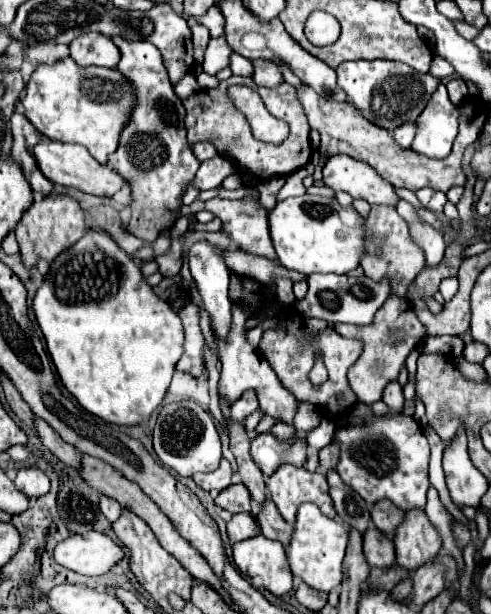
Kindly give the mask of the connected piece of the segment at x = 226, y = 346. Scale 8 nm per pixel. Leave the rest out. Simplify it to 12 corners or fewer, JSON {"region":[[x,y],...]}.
{"region":[[246,307],[232,309],[220,395],[234,403],[256,389],[266,415],[292,423],[298,401],[246,341]]}

